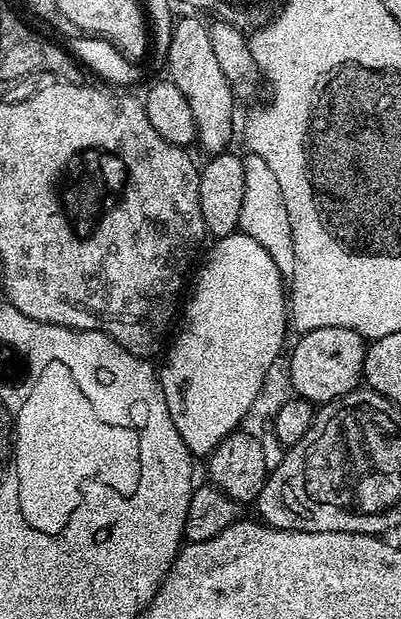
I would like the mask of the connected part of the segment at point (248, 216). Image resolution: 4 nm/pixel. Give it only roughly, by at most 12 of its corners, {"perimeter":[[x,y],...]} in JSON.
{"perimeter":[[243,157],[239,229],[269,251],[285,279],[293,239],[277,175]]}

